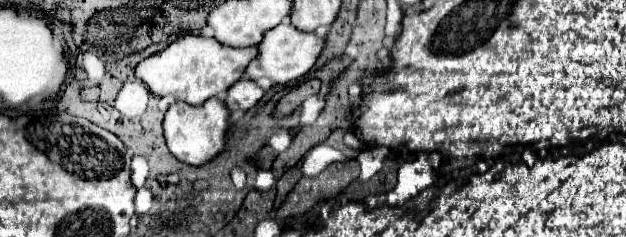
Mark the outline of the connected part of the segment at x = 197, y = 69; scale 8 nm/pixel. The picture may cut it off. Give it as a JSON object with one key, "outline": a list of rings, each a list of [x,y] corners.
{"outline":[[[185,35],[179,37],[175,43],[171,43],[167,49],[163,49],[157,55],[151,55],[149,59],[141,61],[135,69],[135,75],[149,85],[149,89],[163,97],[163,95],[175,95],[177,101],[185,101],[189,105],[201,105],[211,97],[217,97],[225,93],[233,83],[237,83],[245,67],[257,57],[257,47],[225,47],[217,43],[213,37],[201,37],[201,35]]]}

